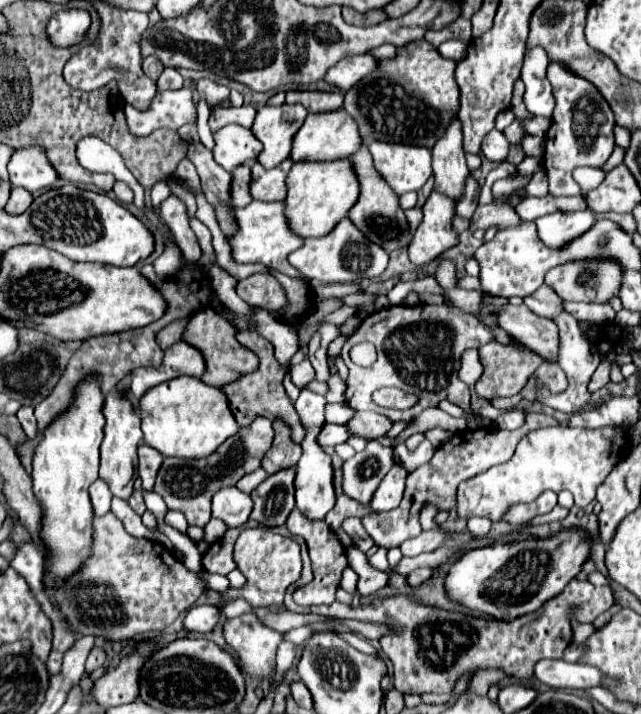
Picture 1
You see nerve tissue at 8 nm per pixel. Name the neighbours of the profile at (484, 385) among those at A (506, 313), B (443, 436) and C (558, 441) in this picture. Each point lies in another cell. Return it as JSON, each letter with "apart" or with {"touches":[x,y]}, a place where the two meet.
{"A":{"touches":[530,348]},"B":"apart","C":"apart"}

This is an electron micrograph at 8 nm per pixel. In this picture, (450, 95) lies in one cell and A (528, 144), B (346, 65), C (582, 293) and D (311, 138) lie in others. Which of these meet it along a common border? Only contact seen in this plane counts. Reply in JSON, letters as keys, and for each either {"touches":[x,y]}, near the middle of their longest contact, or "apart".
{"A":"apart","B":{"touches":[364,77]},"C":"apart","D":{"touches":[354,122]}}

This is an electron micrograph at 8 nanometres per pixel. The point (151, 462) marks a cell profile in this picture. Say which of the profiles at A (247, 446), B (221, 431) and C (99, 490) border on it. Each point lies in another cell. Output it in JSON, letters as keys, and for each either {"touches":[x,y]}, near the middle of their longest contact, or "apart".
{"A":{"touches":[156,473]},"B":{"touches":[154,448]},"C":"apart"}

